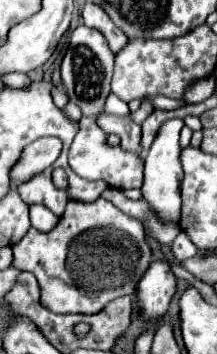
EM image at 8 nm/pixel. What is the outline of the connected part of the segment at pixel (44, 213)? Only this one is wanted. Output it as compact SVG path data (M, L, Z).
M32 204L30 206L30 222L36 230L44 230L44 226L48 226L48 230L52 230L58 222L58 218L42 204Z

